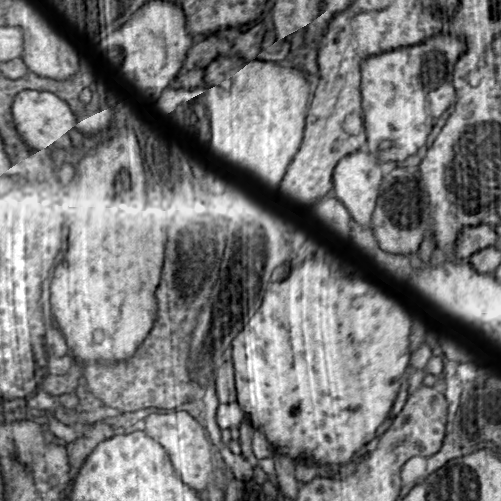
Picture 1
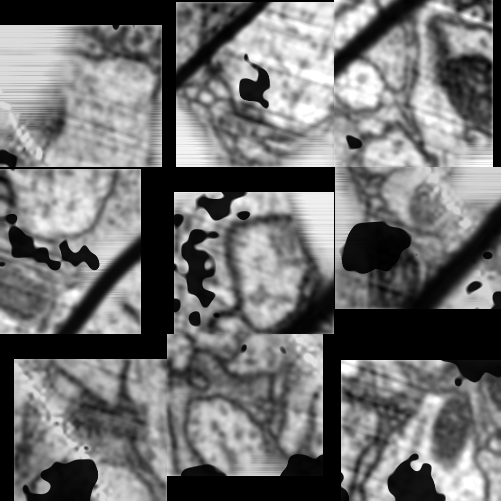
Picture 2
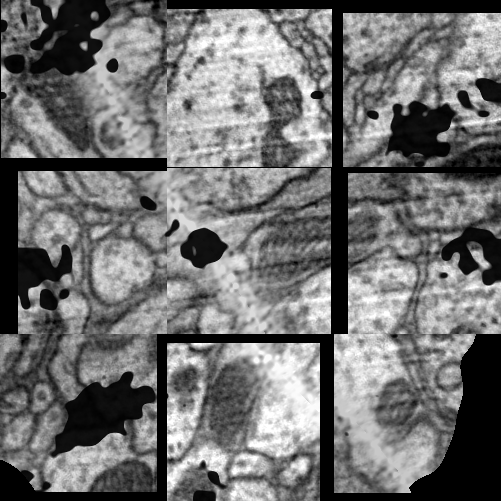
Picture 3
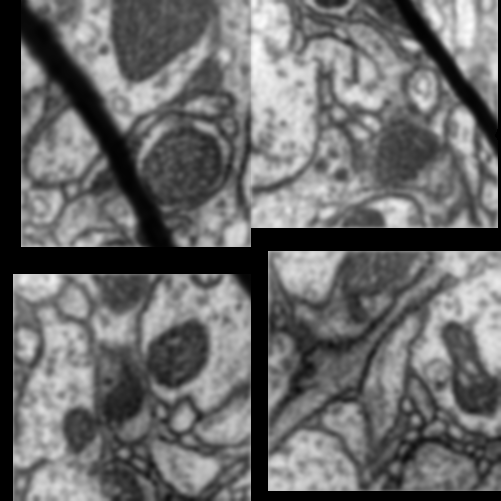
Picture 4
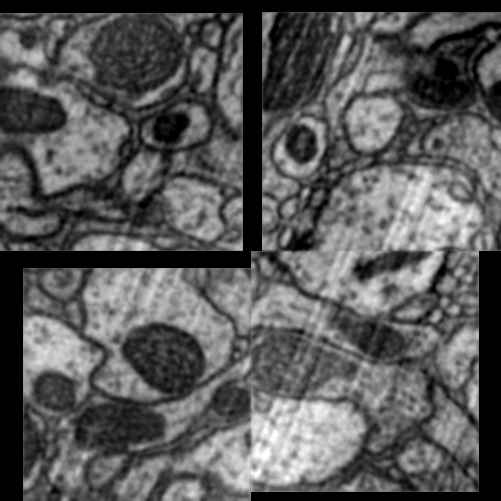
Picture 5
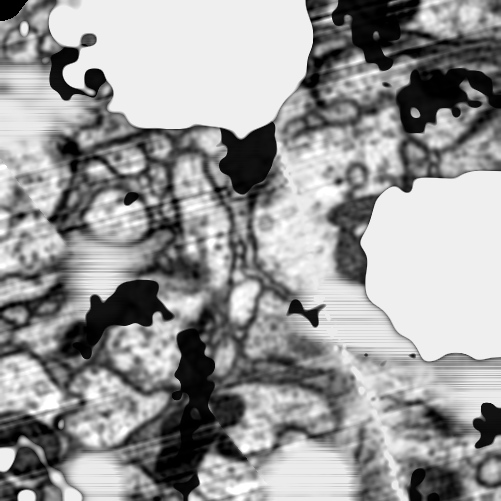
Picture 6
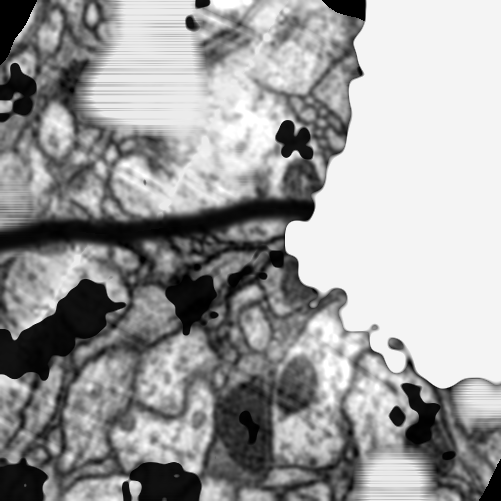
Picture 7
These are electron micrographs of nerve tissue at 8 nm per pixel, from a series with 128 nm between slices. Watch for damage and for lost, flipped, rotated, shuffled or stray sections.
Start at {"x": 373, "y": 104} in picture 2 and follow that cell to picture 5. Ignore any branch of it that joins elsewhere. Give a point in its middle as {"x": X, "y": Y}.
{"x": 297, "y": 153}

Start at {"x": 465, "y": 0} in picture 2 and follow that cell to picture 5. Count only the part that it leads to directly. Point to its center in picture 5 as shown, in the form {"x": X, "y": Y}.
{"x": 203, "y": 74}

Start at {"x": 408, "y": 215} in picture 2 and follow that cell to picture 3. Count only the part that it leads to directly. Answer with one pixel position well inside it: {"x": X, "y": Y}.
{"x": 164, "y": 314}

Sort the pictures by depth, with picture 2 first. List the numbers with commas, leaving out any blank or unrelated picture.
2, 1, 5, 4, 3, 7, 6

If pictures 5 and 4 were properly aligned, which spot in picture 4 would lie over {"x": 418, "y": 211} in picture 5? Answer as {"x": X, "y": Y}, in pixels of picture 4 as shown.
{"x": 272, "y": 117}

